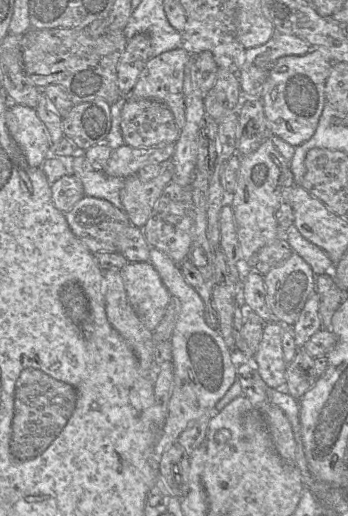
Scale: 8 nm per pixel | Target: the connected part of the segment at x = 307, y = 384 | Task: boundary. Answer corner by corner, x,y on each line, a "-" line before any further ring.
299,348
294,359
286,366
286,391
299,401
315,384
314,358
304,348

